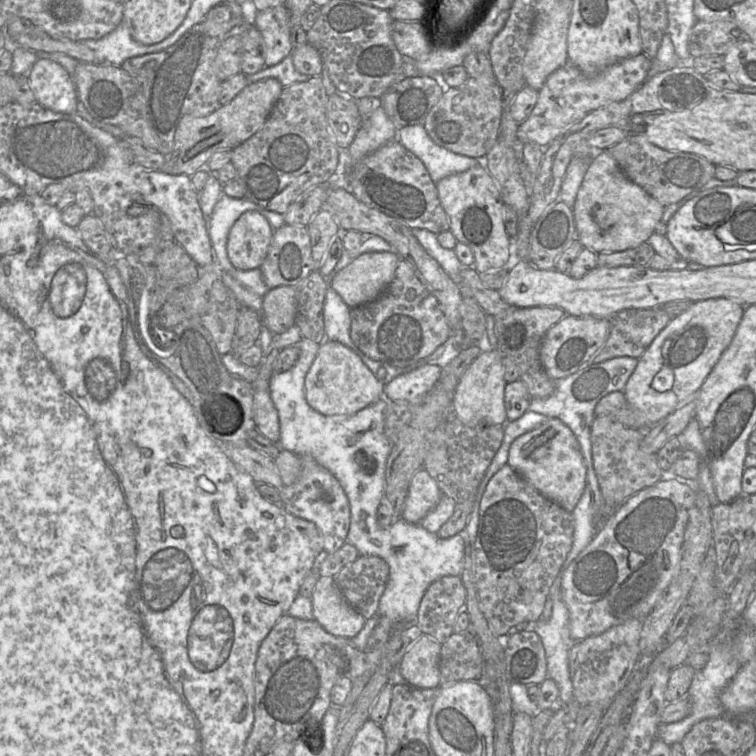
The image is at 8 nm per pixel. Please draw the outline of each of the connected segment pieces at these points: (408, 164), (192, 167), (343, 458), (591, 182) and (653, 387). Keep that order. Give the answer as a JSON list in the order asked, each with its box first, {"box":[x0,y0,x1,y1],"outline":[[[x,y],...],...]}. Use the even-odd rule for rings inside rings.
[{"box":[344,139,450,234],"outline":[[[397,139],[358,161],[344,177],[344,188],[367,206],[399,220],[410,229],[421,228],[435,234],[450,230],[449,218],[439,200],[436,183],[432,181],[423,162]]]},{"box":[160,78,283,176],"outline":[[[265,78],[247,85],[232,101],[208,116],[184,116],[176,127],[174,146],[160,171],[172,175],[192,176],[205,167],[213,153],[233,149],[254,135],[264,124],[283,86],[275,78]]]},{"box":[269,338,465,632],"outline":[[[302,338],[296,346],[299,348],[299,357],[295,364],[285,372],[274,373],[269,382],[271,400],[279,418],[278,446],[280,449],[292,451],[297,455],[312,457],[338,480],[347,496],[350,508],[350,527],[346,542],[353,545],[359,555],[378,556],[389,567],[389,579],[379,601],[378,617],[388,618],[393,625],[393,632],[407,625],[416,624],[418,608],[427,588],[442,577],[462,574],[465,557],[465,542],[462,534],[460,532],[450,538],[442,539],[425,530],[420,524],[409,523],[401,517],[387,528],[381,528],[378,525],[376,514],[384,497],[386,462],[393,447],[385,435],[385,412],[388,401],[382,397],[353,415],[327,416],[315,411],[306,402],[304,380],[320,344]]]},{"box":[572,151,665,253],"outline":[[[603,151],[591,161],[572,207],[576,238],[596,253],[637,247],[654,233],[665,207],[631,181],[616,160]]]},{"box":[624,298,745,426],"outline":[[[712,298],[693,302],[682,314],[674,317],[647,347],[630,376],[624,394],[627,403],[646,419],[646,426],[653,426],[681,405],[695,400],[700,387],[730,345],[741,321],[745,306],[727,298]]]}]

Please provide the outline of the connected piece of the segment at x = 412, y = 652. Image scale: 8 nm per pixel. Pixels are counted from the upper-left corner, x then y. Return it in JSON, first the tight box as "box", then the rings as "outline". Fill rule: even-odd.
{"box":[399,634,441,689],"outline":[[[422,634],[403,655],[399,671],[404,681],[419,689],[440,687],[441,644]]]}

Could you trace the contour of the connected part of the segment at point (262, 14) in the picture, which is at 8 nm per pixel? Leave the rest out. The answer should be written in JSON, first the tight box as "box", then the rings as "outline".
{"box":[255,5,293,66],"outline":[[[285,5],[257,11],[255,27],[264,40],[265,66],[274,66],[293,51],[288,25],[290,12]]]}

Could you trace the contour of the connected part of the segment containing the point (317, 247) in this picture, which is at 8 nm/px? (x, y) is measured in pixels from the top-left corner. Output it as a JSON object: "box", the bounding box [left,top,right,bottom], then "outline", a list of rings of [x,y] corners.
{"box":[307,207,340,271],"outline":[[[323,207],[307,225],[311,241],[312,271],[319,271],[332,240],[340,233],[335,217]]]}

